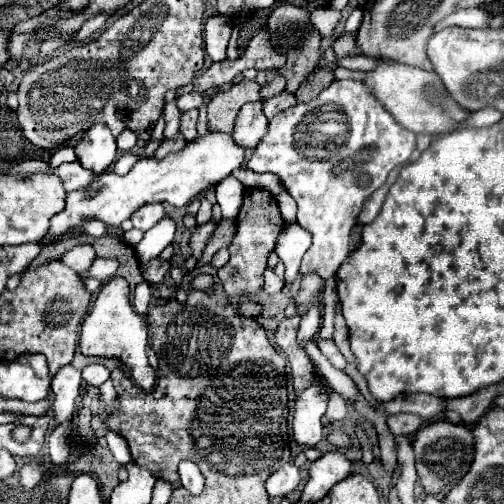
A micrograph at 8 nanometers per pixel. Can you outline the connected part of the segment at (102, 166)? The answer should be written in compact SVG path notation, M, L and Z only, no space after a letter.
M94 124L76 144L76 156L84 168L94 172L106 172L116 160L116 138L106 124Z

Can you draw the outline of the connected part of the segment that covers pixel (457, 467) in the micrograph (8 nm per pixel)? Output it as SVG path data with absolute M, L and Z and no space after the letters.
M440 420L418 430L418 434L414 436L412 448L416 454L416 472L424 486L424 492L436 496L452 488L460 480L460 476L468 472L468 464L472 462L472 432L462 424Z

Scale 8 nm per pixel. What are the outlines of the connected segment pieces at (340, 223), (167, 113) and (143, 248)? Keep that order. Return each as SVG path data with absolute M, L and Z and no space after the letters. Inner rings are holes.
M334 80L326 90L322 90L314 100L306 104L296 104L288 110L278 112L270 120L268 134L258 142L254 148L250 160L246 166L254 172L274 172L280 176L286 192L296 200L298 204L298 224L312 234L312 246L306 250L300 266L300 274L306 272L318 272L320 276L334 276L342 260L350 252L350 232L356 224L356 218L362 210L364 200L384 186L388 174L392 168L408 164L412 152L416 150L416 134L408 132L396 120L382 108L378 100L374 100L362 82L358 80ZM366 150L366 174L370 174L370 184L362 188L358 184L356 170L338 172L336 166L346 158L360 158L360 154Z
M168 102L164 106L164 120L166 120L166 128L164 128L164 138L172 138L178 134L178 126L180 126L180 116L182 112L178 110L178 106L174 102Z
M164 216L160 222L156 222L150 230L144 232L144 238L136 246L136 256L140 264L146 264L160 256L160 252L172 244L176 232L176 222L170 216Z

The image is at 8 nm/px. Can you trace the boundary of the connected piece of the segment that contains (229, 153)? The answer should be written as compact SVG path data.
M210 132L188 142L178 154L168 154L164 160L138 160L124 176L106 172L96 178L88 188L70 192L66 208L52 218L48 236L44 240L58 238L72 228L80 228L84 218L98 218L108 226L120 226L136 208L148 202L168 202L172 206L186 206L194 196L216 188L232 170L244 164L244 148L234 142L230 134Z

